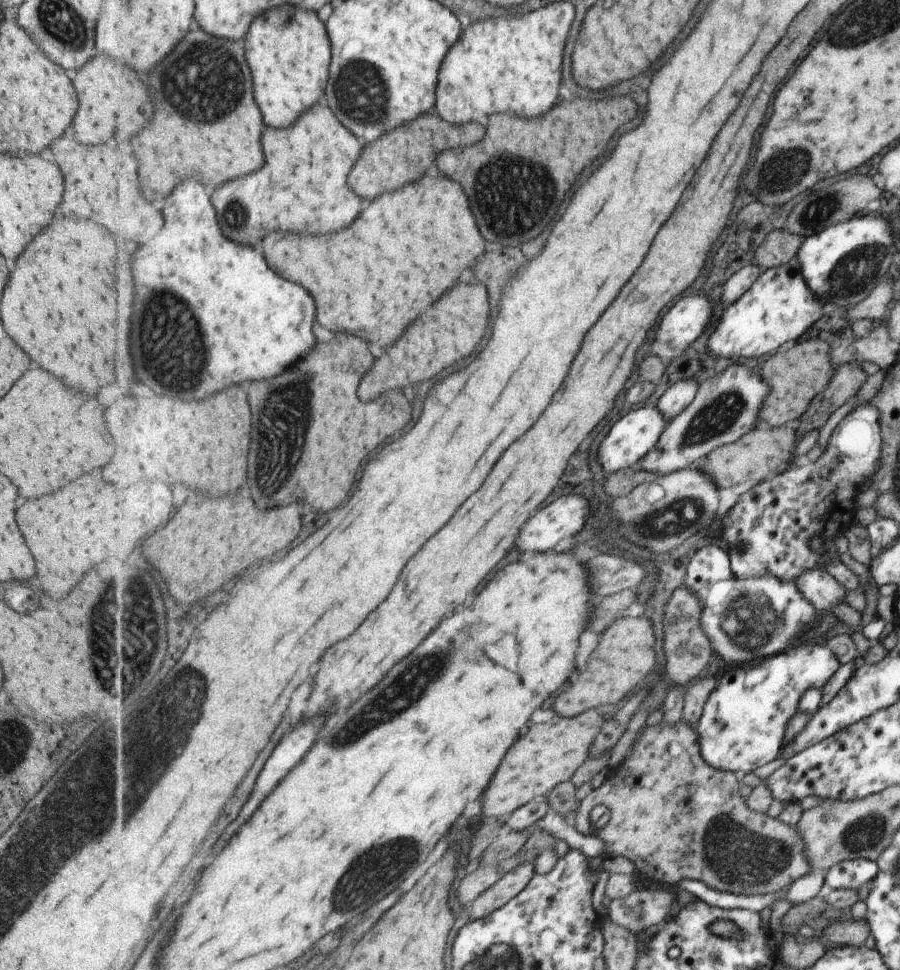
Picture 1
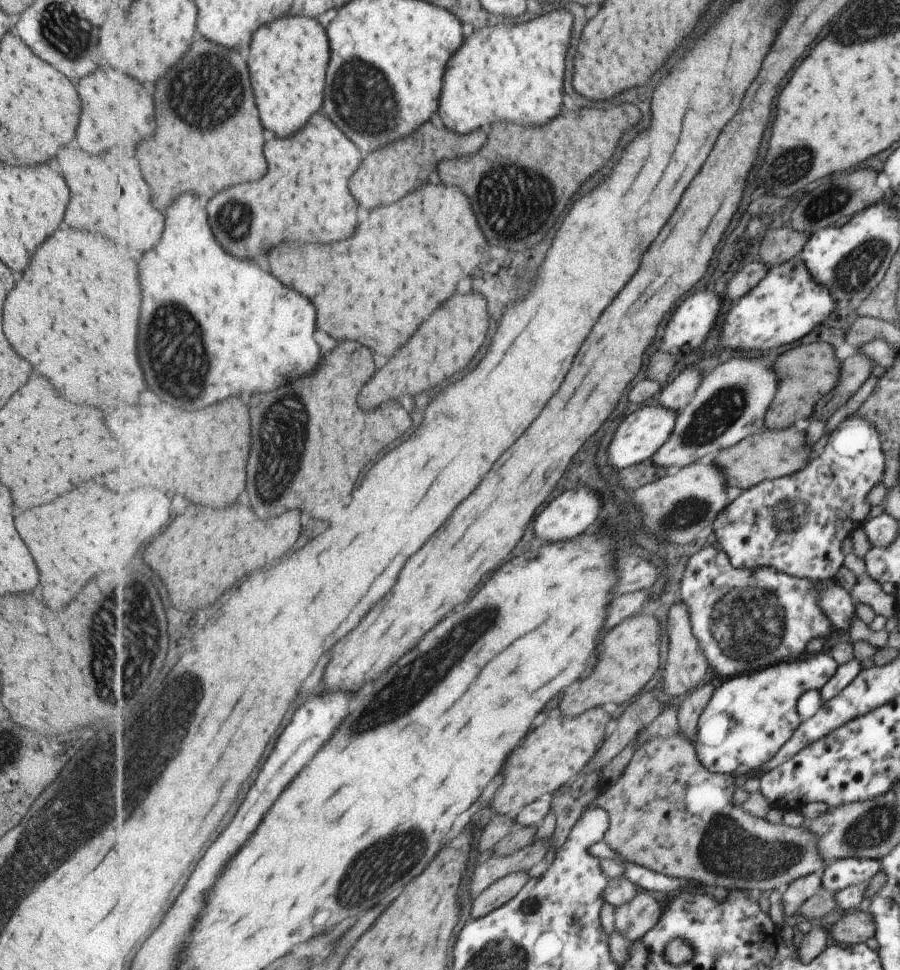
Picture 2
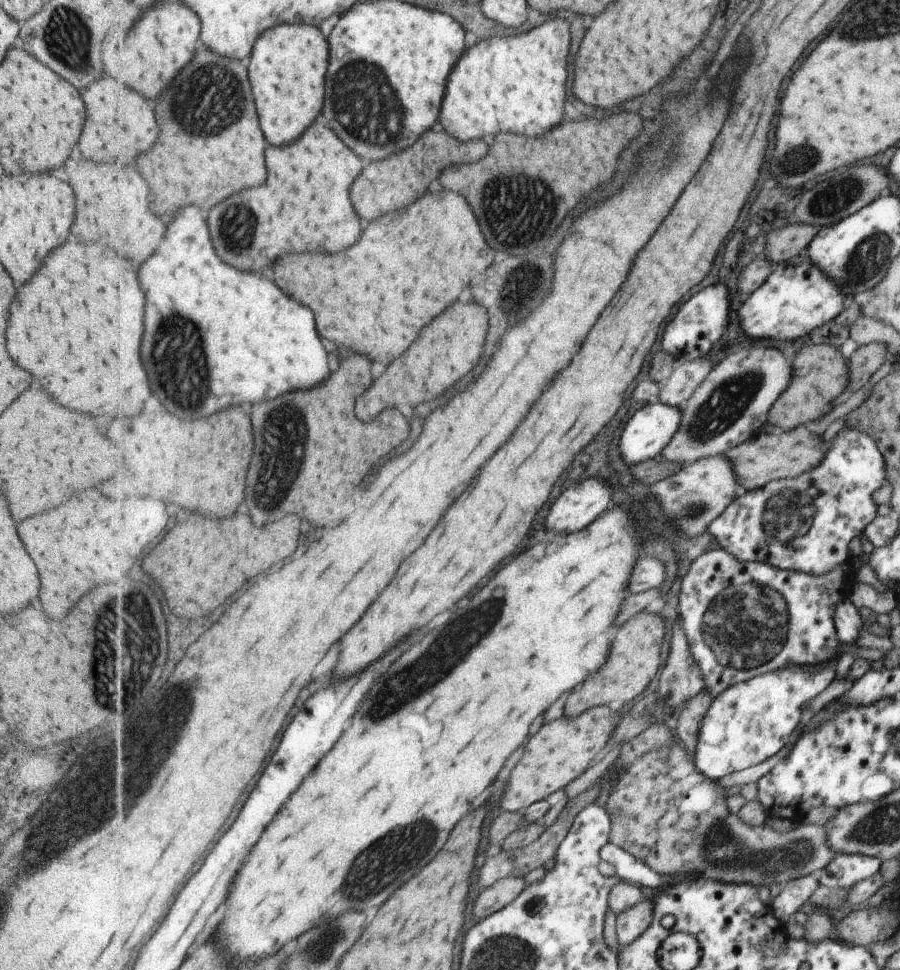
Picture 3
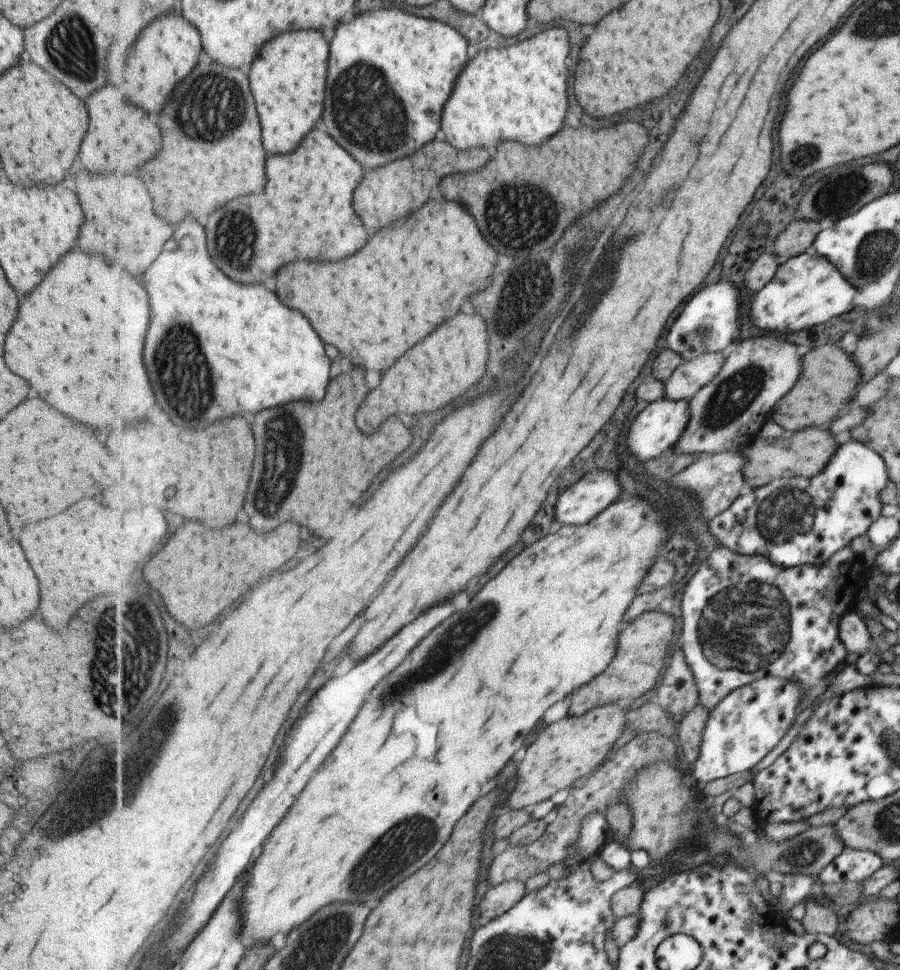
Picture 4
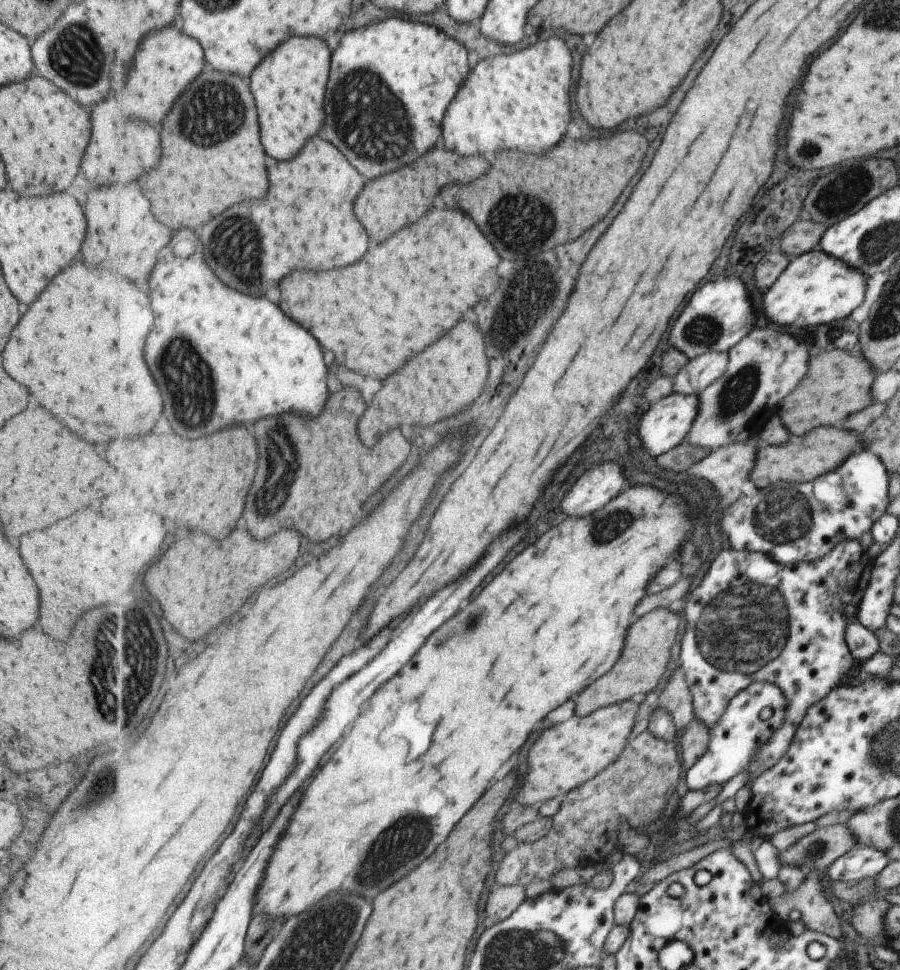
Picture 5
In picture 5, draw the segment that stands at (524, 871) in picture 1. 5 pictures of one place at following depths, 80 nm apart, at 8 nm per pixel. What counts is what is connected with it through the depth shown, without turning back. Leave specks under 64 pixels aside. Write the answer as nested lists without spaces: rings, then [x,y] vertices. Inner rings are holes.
[[[519,885],[501,887],[489,896],[487,904],[487,924],[493,926],[507,920],[528,898],[526,887]]]

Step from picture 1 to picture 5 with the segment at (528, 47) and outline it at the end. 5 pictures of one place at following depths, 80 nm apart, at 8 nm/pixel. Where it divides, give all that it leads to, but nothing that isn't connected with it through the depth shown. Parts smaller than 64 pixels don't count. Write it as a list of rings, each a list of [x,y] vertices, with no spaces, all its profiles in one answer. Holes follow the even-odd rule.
[[[550,38],[549,40],[540,41],[535,46],[516,51],[512,54],[502,54],[496,57],[489,57],[477,64],[471,70],[470,76],[466,80],[459,94],[454,98],[454,102],[447,109],[446,118],[443,125],[444,146],[447,150],[456,152],[462,157],[472,157],[475,155],[483,155],[488,160],[492,160],[499,152],[503,150],[521,150],[521,152],[529,152],[529,154],[545,154],[545,150],[551,150],[557,146],[557,142],[561,142],[567,134],[567,126],[571,122],[571,84],[573,84],[573,54],[567,48],[567,44],[559,38]]]

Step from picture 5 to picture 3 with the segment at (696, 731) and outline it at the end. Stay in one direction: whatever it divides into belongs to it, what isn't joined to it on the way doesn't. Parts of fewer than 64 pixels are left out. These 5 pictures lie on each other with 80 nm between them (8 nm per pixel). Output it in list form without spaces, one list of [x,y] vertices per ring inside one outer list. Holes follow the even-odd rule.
[[[704,689],[682,707],[678,717],[675,731],[684,748],[693,756],[696,755],[705,714],[711,709],[713,700],[713,696]]]

